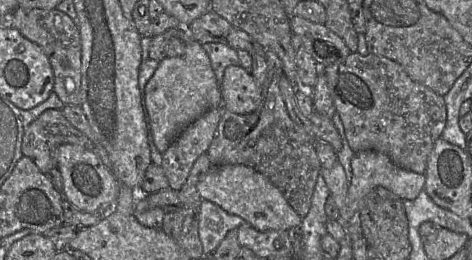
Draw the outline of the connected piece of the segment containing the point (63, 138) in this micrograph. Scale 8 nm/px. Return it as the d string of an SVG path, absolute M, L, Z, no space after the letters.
M50 108L27 127L22 140L22 154L30 157L43 173L49 173L57 167L57 149L62 144L77 144L90 151L95 148L93 142L67 120L62 109Z

